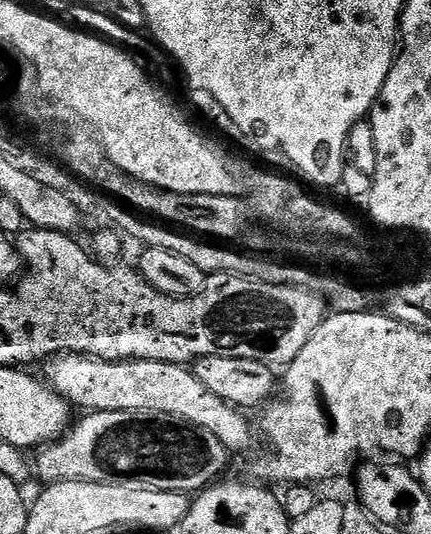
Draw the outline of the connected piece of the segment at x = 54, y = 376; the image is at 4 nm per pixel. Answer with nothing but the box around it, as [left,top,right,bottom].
[45,356,256,453]

